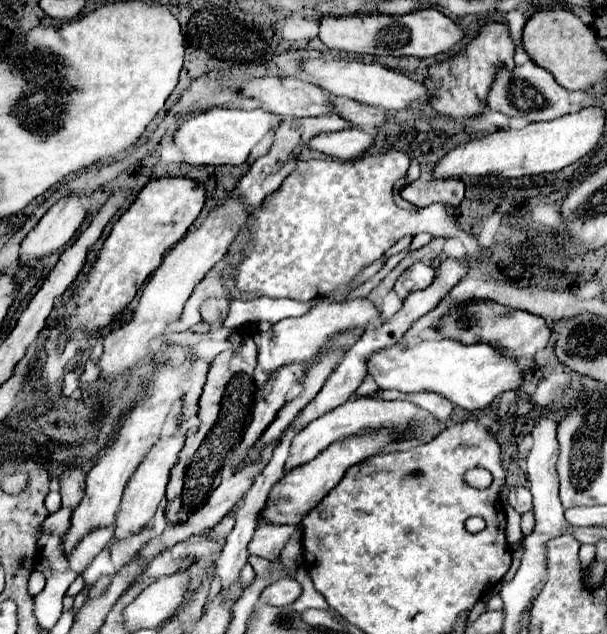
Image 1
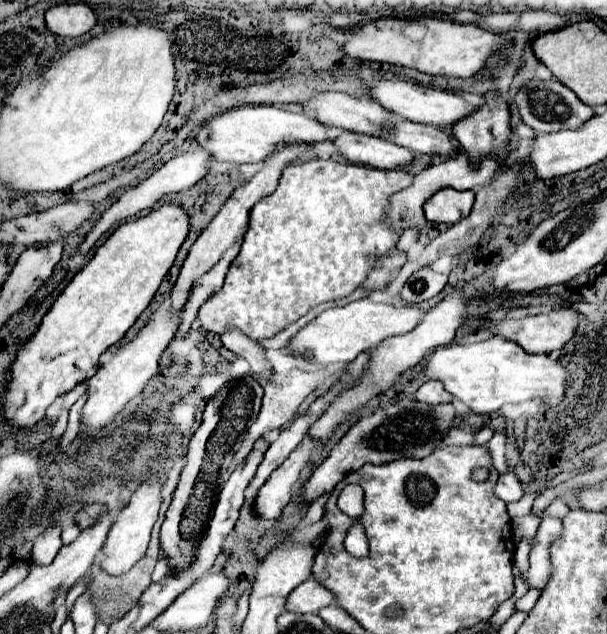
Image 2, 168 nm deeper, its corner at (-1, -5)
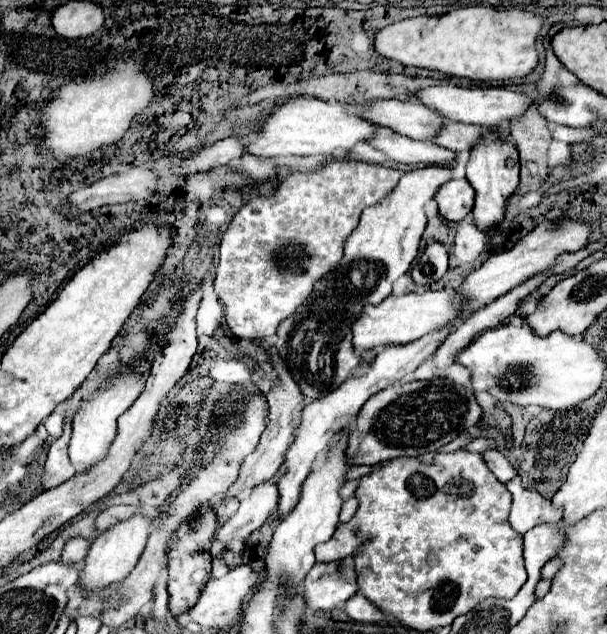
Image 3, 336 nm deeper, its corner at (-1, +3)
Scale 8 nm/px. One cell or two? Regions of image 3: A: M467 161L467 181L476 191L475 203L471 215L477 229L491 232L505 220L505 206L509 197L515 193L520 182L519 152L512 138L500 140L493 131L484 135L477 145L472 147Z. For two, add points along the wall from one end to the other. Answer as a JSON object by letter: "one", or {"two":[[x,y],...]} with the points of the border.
{"A":"one"}

